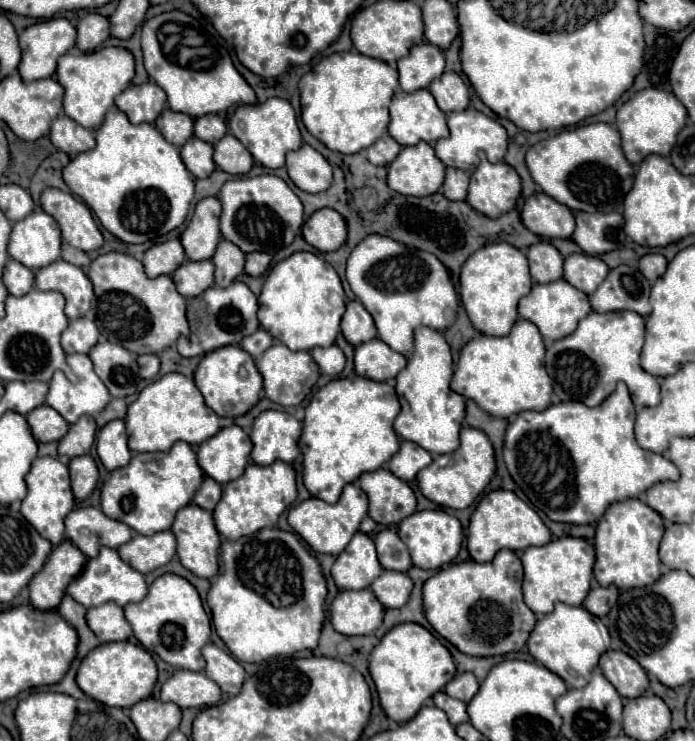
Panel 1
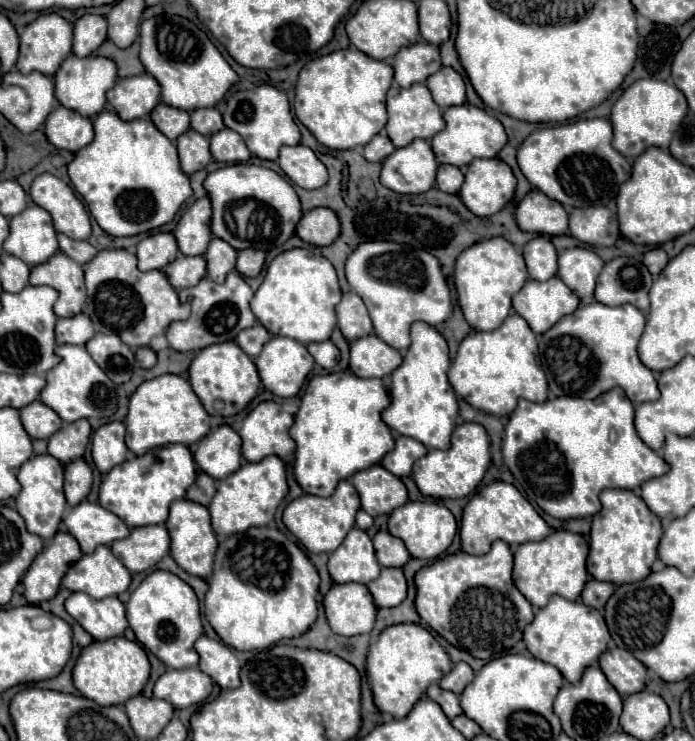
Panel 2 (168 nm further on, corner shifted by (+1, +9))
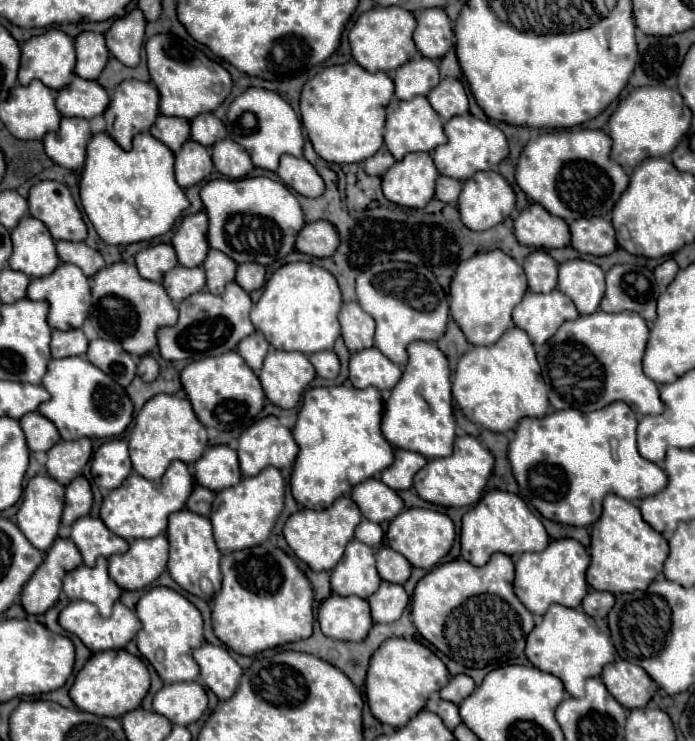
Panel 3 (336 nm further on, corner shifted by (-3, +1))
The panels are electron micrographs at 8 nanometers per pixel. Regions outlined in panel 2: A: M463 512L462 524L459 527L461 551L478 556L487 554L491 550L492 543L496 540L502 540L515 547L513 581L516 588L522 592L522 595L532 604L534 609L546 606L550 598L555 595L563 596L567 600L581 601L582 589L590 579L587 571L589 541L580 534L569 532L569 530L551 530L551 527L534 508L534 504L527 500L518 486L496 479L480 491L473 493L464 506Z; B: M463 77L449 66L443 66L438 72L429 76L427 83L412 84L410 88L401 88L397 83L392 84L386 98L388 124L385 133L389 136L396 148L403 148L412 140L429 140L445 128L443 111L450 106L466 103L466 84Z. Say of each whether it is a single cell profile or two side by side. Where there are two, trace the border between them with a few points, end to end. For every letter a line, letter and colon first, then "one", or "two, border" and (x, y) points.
A: two, border (552, 530), (542, 539), (524, 541), (514, 546)
B: two, border (427, 83), (426, 86), (433, 101), (443, 110)

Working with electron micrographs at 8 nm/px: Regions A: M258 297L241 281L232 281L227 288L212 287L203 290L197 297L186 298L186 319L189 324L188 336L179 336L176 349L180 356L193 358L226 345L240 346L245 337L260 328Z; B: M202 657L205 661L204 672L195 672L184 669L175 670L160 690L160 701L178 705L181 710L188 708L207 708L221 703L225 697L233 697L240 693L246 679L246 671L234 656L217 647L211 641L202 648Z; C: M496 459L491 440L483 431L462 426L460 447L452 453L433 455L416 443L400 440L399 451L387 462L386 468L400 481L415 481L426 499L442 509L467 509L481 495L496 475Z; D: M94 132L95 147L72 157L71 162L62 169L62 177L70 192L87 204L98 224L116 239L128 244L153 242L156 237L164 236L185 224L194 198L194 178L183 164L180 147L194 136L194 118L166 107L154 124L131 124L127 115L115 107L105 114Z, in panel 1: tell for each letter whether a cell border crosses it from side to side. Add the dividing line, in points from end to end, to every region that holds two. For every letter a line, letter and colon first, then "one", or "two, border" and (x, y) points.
A: one
B: two, border (204, 671), (220, 688), (223, 696)
C: two, border (433, 455), (432, 461), (415, 475), (415, 480)
D: two, border (154, 124), (164, 138), (179, 147)

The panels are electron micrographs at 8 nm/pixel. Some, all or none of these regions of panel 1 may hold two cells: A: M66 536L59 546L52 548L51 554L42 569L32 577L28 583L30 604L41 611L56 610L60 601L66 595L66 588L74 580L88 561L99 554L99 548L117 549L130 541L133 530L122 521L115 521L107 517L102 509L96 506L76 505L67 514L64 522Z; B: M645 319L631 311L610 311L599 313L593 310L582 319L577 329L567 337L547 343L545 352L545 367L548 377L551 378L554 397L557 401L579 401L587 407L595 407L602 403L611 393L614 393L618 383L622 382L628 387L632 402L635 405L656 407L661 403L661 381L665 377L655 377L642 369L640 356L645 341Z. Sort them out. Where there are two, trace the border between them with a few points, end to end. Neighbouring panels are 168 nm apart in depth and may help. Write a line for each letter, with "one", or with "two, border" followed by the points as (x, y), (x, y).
A: two, border (65, 537), (77, 547), (87, 558)
B: one

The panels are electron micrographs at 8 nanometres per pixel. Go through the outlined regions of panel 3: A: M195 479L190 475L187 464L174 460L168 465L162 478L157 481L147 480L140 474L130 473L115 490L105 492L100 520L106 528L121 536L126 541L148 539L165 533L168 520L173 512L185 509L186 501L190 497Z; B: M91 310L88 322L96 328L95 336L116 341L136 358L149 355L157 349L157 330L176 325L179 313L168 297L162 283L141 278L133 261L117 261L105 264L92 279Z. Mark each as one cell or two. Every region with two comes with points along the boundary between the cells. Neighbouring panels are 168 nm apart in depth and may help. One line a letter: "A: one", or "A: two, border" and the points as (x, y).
A: one
B: one

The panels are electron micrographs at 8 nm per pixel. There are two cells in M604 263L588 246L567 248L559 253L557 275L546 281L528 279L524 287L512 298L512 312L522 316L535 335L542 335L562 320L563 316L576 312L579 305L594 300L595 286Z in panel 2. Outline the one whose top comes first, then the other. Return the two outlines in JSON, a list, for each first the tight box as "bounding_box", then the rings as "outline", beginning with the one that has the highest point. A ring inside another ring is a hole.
[{"bounding_box":[557,246,604,304],"outline":[[[588,246],[567,248],[559,253],[557,276],[576,292],[582,304],[591,303],[604,263]]]},{"bounding_box":[512,275,581,336],"outline":[[[554,275],[546,281],[528,279],[512,298],[512,312],[522,316],[539,336],[553,328],[563,316],[576,312],[581,304],[576,292]]]}]

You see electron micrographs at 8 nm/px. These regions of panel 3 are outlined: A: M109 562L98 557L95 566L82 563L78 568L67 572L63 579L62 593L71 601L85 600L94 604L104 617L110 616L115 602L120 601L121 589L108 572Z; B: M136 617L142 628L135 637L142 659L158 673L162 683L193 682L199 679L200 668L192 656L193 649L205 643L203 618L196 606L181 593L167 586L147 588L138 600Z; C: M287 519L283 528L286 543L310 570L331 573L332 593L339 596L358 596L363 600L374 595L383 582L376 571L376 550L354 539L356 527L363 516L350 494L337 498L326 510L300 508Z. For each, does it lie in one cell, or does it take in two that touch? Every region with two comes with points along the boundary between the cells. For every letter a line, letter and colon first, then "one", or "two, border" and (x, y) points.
A: one
B: one
C: two, border (353, 539), (345, 546), (341, 557), (330, 572)

